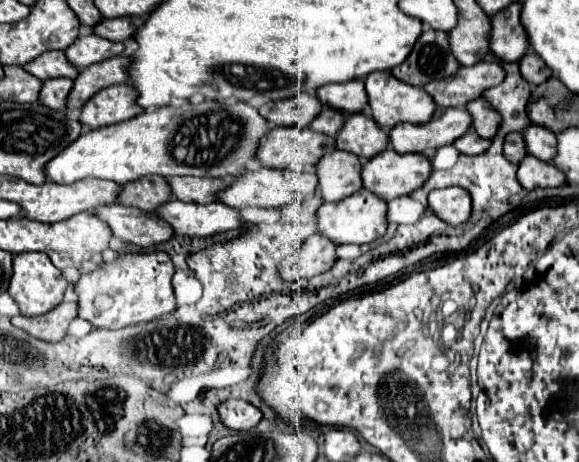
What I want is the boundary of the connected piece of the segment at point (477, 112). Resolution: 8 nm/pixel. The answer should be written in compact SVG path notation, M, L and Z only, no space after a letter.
M479 97L477 101L469 101L467 111L469 115L473 115L471 127L477 131L477 135L481 135L483 139L491 139L499 127L499 115L495 113L495 109L483 97Z

